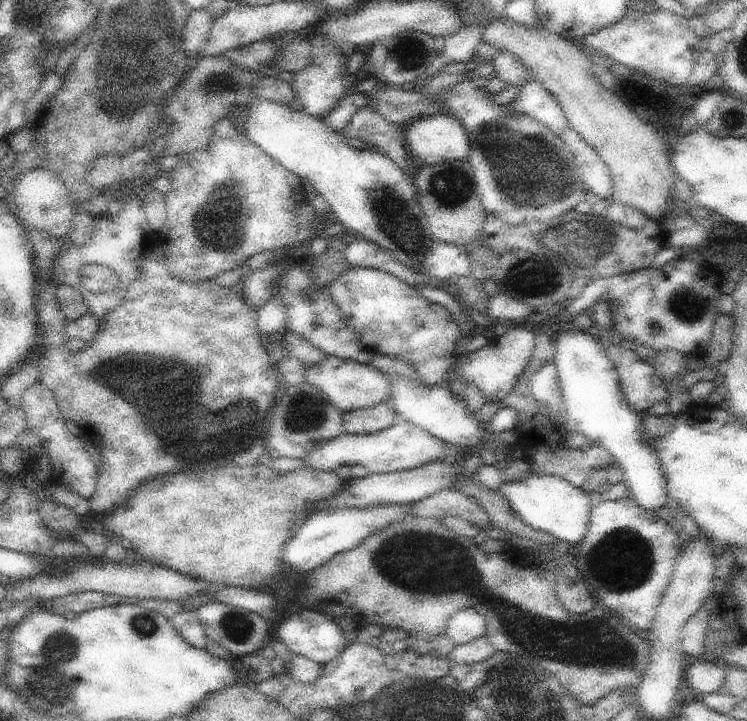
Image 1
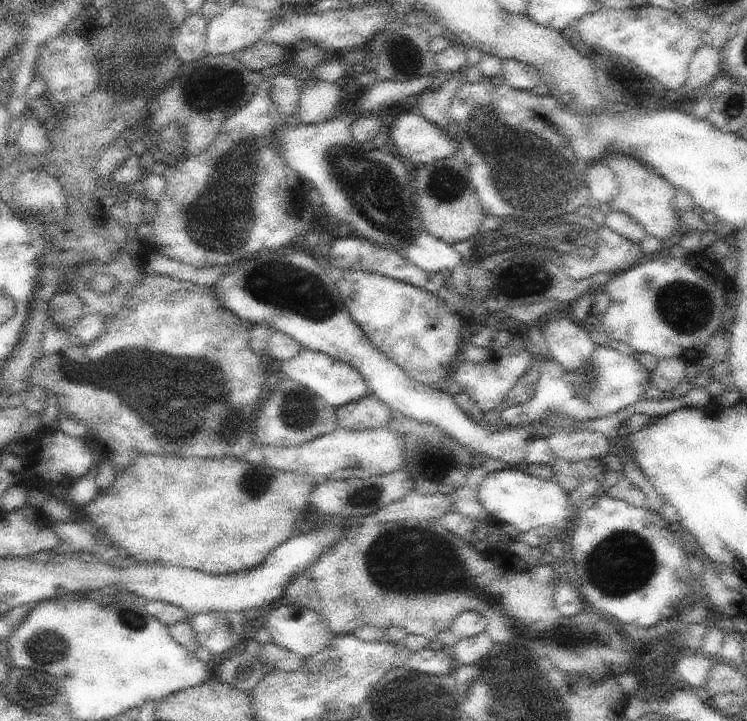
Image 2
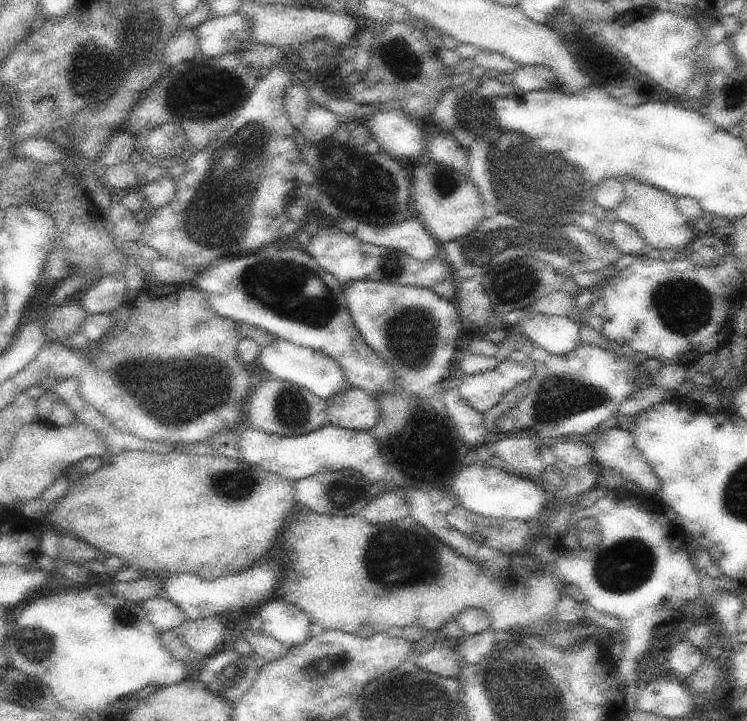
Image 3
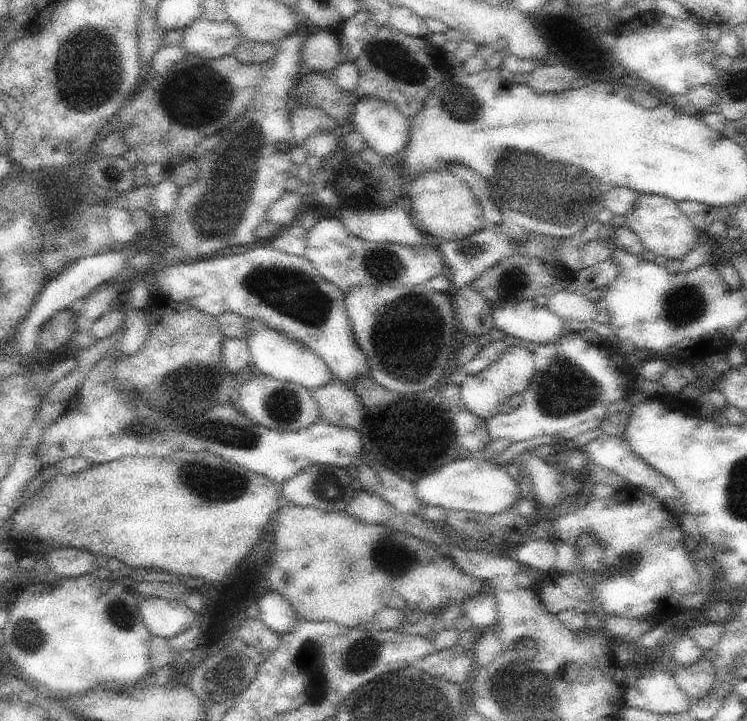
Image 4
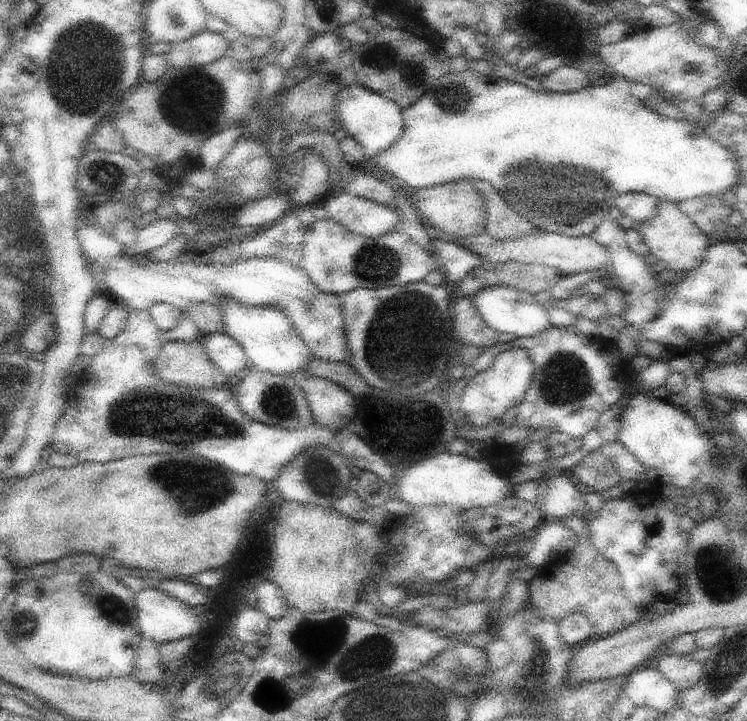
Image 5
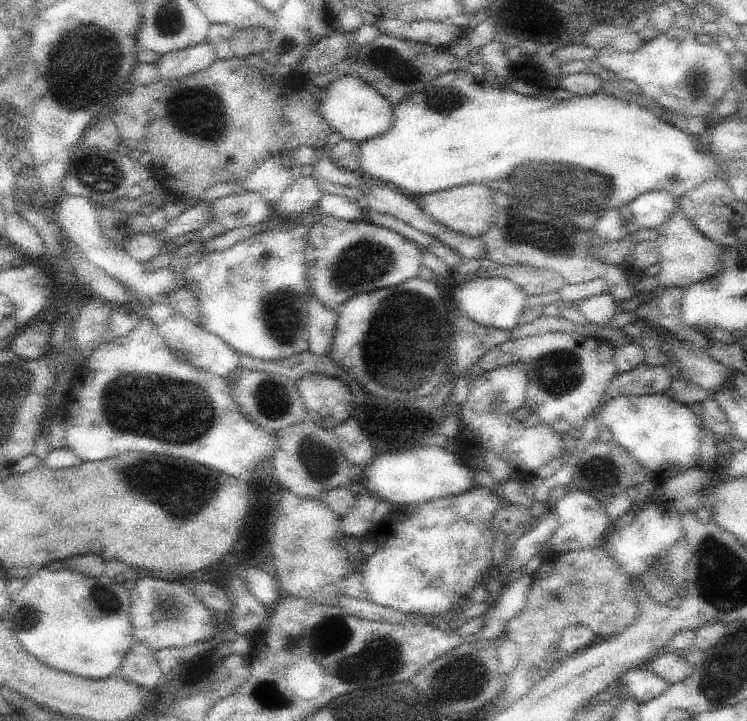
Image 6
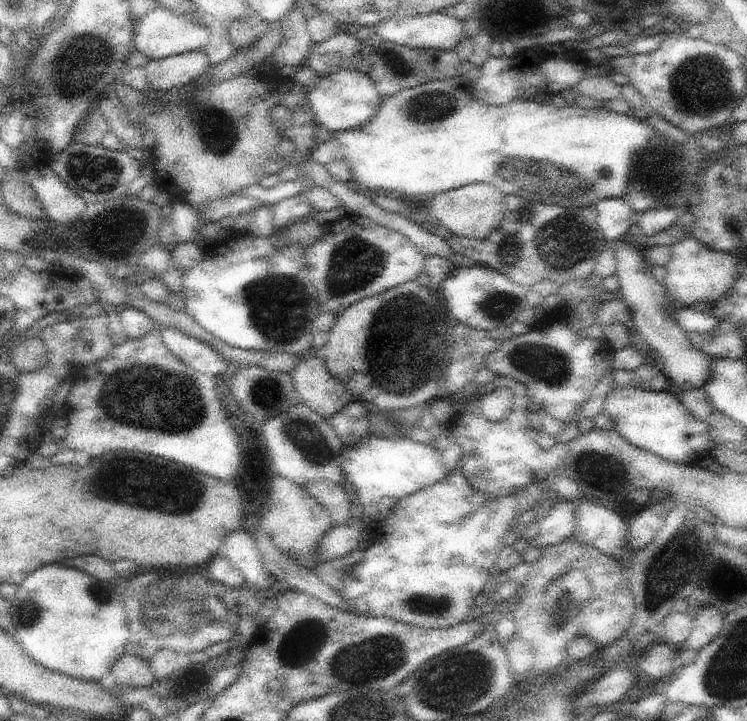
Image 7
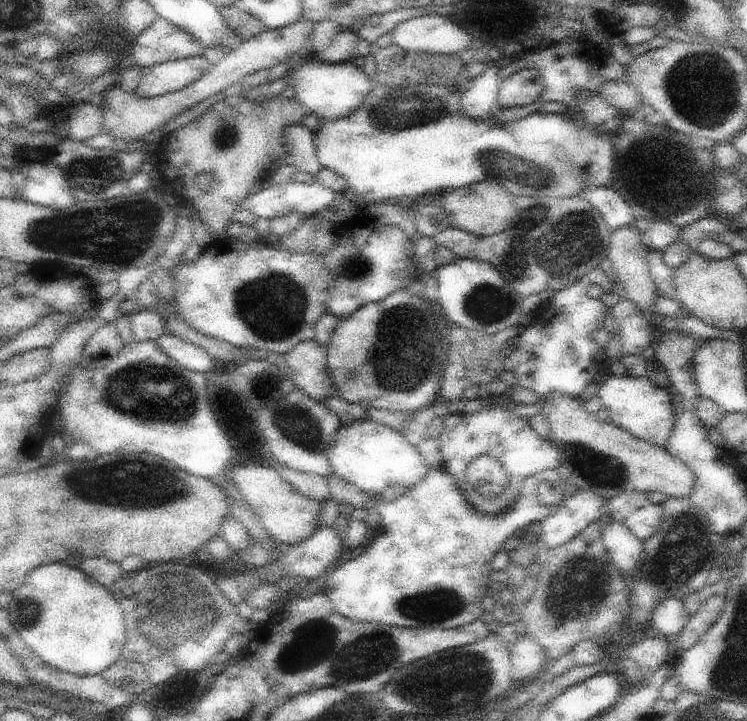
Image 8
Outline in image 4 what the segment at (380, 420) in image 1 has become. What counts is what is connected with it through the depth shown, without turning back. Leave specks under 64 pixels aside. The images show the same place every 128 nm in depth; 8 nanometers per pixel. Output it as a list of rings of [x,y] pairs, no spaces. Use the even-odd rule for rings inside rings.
[[[332,377],[327,385],[315,388],[312,396],[320,409],[322,420],[329,425],[358,430],[364,422],[364,405],[360,397],[338,377]]]

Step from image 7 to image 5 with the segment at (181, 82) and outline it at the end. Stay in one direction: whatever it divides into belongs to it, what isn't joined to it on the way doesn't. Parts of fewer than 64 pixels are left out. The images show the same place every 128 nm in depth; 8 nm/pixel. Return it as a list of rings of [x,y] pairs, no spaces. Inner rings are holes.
[[[206,29],[195,37],[172,45],[166,56],[169,66],[174,69],[207,65],[226,55],[229,46],[230,43],[222,34]]]

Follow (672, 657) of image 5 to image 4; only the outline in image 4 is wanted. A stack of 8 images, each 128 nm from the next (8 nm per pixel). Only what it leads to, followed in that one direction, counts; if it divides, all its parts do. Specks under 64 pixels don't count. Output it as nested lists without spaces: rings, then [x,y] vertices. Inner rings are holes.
[[[702,658],[700,662],[686,668],[678,665],[670,672],[676,684],[685,690],[691,701],[702,698],[715,683],[715,667],[712,662]]]

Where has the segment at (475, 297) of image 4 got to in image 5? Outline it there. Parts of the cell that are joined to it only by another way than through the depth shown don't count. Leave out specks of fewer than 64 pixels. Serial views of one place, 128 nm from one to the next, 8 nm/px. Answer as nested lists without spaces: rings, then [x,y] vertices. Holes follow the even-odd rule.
[[[473,297],[460,298],[454,304],[455,334],[463,342],[464,347],[474,344],[480,349],[488,348],[498,342],[497,330],[490,328],[488,323],[482,320],[473,305]]]

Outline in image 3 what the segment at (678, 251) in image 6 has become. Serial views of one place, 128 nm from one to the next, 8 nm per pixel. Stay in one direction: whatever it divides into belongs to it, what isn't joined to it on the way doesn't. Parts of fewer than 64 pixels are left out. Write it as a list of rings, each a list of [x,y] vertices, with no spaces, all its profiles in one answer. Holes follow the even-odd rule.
[[[629,178],[618,180],[624,185],[626,198],[612,213],[612,217],[633,226],[651,248],[658,248],[658,250],[673,248],[680,252],[690,246],[697,233],[678,210],[676,197],[658,187],[637,180]]]

